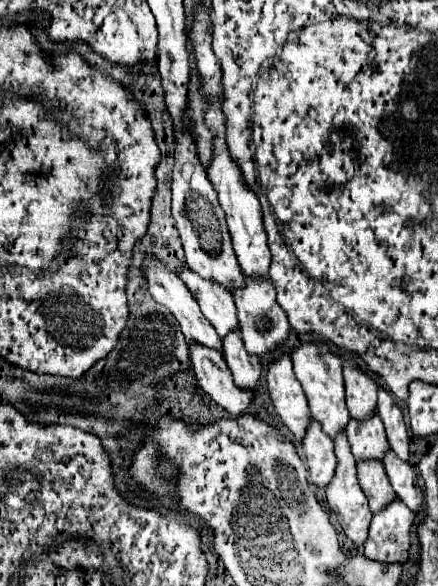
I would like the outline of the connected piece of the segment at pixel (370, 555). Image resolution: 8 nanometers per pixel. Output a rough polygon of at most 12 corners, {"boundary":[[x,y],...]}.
{"boundary":[[396,499],[372,517],[364,557],[406,563],[414,513]]}

